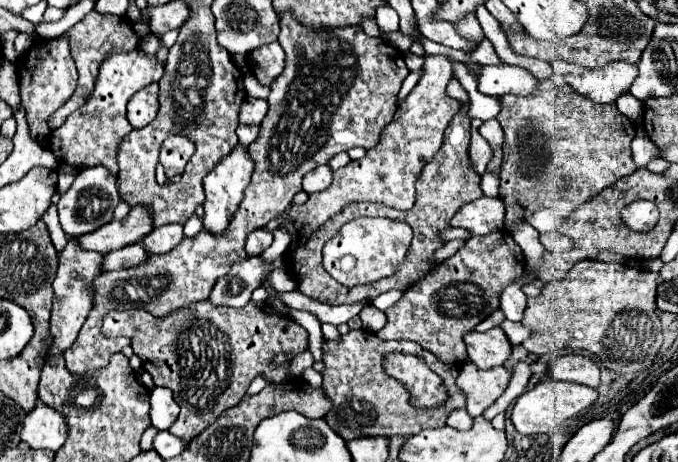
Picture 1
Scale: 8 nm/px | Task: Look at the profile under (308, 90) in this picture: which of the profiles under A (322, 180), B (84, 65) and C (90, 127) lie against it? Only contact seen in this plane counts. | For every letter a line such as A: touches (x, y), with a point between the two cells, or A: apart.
A: touches (307, 173)
B: apart
C: apart

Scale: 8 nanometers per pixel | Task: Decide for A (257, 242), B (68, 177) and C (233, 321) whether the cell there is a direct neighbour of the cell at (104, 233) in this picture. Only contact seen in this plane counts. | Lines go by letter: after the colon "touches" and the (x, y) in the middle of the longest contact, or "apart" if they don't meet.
A: apart
B: apart
C: apart

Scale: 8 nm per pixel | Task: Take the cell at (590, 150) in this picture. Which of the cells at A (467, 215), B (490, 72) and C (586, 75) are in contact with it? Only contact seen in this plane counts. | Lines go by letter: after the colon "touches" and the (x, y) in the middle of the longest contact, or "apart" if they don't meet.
A: touches (505, 211)
B: touches (521, 95)
C: touches (587, 97)

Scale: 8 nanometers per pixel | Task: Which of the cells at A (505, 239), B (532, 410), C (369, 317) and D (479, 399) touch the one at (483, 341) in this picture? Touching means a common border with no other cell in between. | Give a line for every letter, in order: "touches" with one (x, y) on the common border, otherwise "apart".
A: touches (465, 342)
B: apart
C: apart
D: touches (484, 368)

